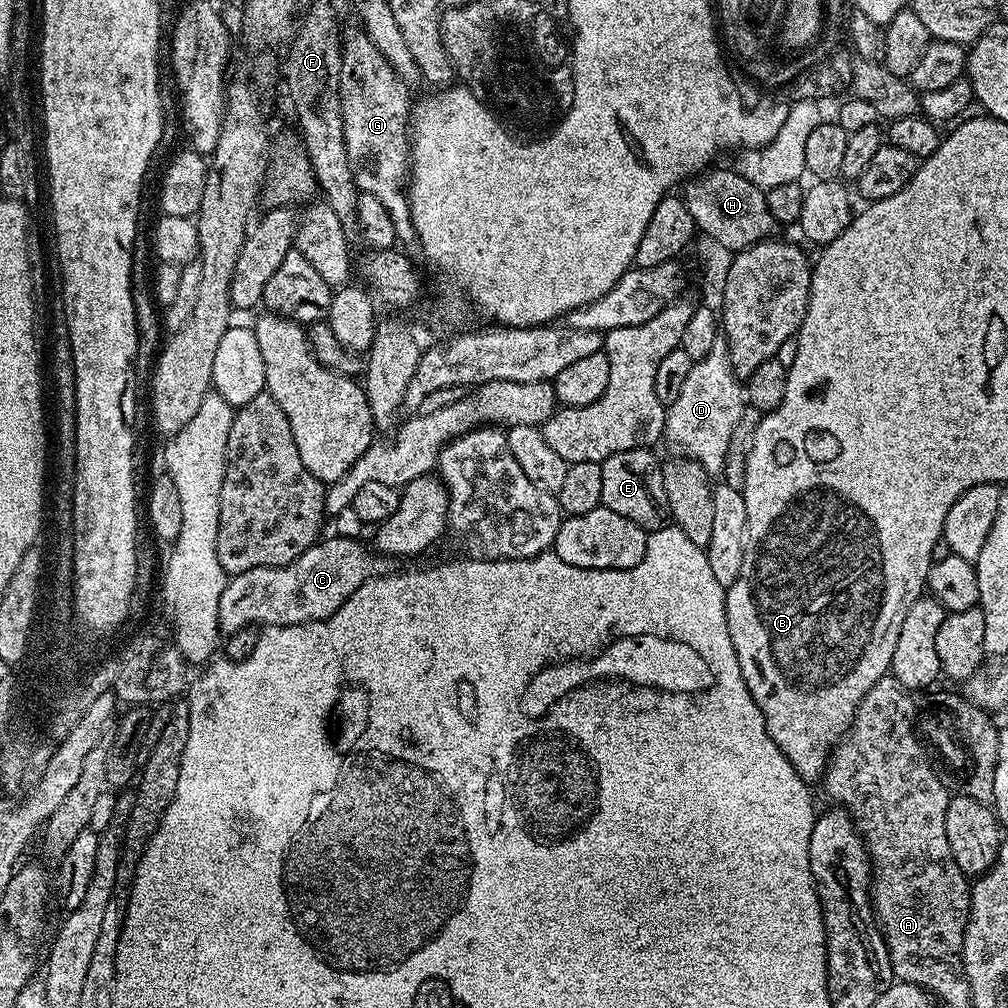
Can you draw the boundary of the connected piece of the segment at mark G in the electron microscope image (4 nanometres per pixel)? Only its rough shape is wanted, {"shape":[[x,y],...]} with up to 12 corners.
{"shape":[[368,35],[345,39],[340,101],[357,189],[421,255],[406,191],[410,88]]}

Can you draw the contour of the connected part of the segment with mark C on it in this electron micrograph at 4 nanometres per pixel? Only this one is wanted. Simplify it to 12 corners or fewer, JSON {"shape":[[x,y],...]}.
{"shape":[[335,534],[232,576],[221,629],[325,620],[389,571]]}

